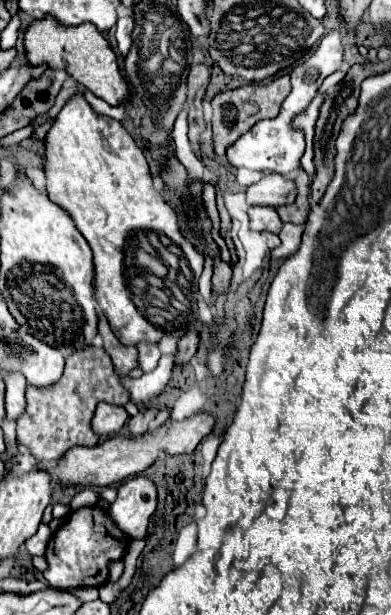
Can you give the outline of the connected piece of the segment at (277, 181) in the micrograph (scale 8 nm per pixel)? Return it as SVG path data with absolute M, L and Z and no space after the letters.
M266 174L256 184L248 186L246 200L250 206L284 206L296 198L296 186L292 180L280 174Z

